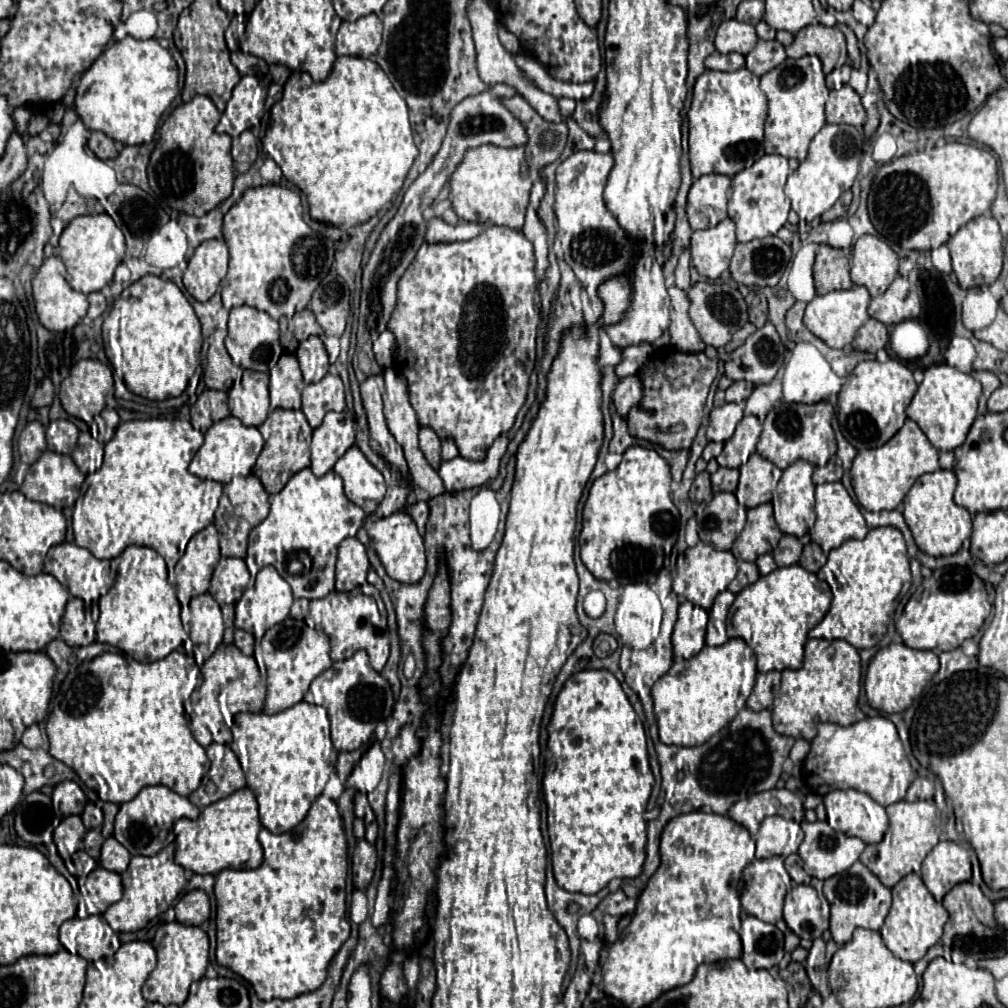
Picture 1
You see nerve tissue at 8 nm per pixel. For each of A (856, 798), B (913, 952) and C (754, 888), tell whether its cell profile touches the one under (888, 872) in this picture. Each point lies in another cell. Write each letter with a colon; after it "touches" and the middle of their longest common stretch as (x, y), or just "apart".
A: touches (886, 831)
B: touches (905, 875)
C: apart

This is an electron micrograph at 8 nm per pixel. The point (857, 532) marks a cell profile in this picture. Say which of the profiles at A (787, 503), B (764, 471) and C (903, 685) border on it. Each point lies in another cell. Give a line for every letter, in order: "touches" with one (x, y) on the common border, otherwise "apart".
A: touches (814, 509)
B: apart
C: apart

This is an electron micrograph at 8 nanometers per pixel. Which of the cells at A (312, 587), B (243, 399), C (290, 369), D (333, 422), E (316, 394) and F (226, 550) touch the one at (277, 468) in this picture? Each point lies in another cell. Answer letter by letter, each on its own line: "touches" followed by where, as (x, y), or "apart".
A: touches (289, 479)
B: touches (265, 419)
C: touches (286, 409)
D: touches (309, 448)
E: touches (307, 419)
F: touches (261, 483)

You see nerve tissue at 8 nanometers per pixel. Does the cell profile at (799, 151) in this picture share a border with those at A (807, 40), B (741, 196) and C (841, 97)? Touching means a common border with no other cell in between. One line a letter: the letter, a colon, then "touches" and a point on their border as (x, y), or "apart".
A: touches (813, 55)
B: touches (779, 154)
C: touches (824, 107)

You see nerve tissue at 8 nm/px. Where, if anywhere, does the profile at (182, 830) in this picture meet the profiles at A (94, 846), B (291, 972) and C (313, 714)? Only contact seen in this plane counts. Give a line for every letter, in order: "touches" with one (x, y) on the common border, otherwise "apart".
A: apart
B: touches (251, 868)
C: touches (257, 804)

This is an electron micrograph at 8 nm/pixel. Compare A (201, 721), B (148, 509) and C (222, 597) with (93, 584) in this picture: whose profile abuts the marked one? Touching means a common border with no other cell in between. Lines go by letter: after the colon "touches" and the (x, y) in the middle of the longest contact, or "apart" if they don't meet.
A: apart
B: touches (91, 552)
C: apart

